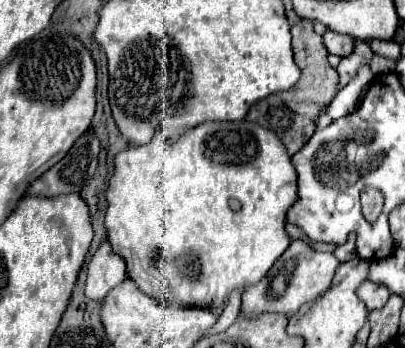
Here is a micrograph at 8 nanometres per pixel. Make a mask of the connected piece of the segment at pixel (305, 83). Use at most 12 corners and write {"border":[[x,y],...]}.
{"border":[[292,26],[302,78],[256,102],[248,122],[270,128],[294,156],[338,92],[322,36]]}

